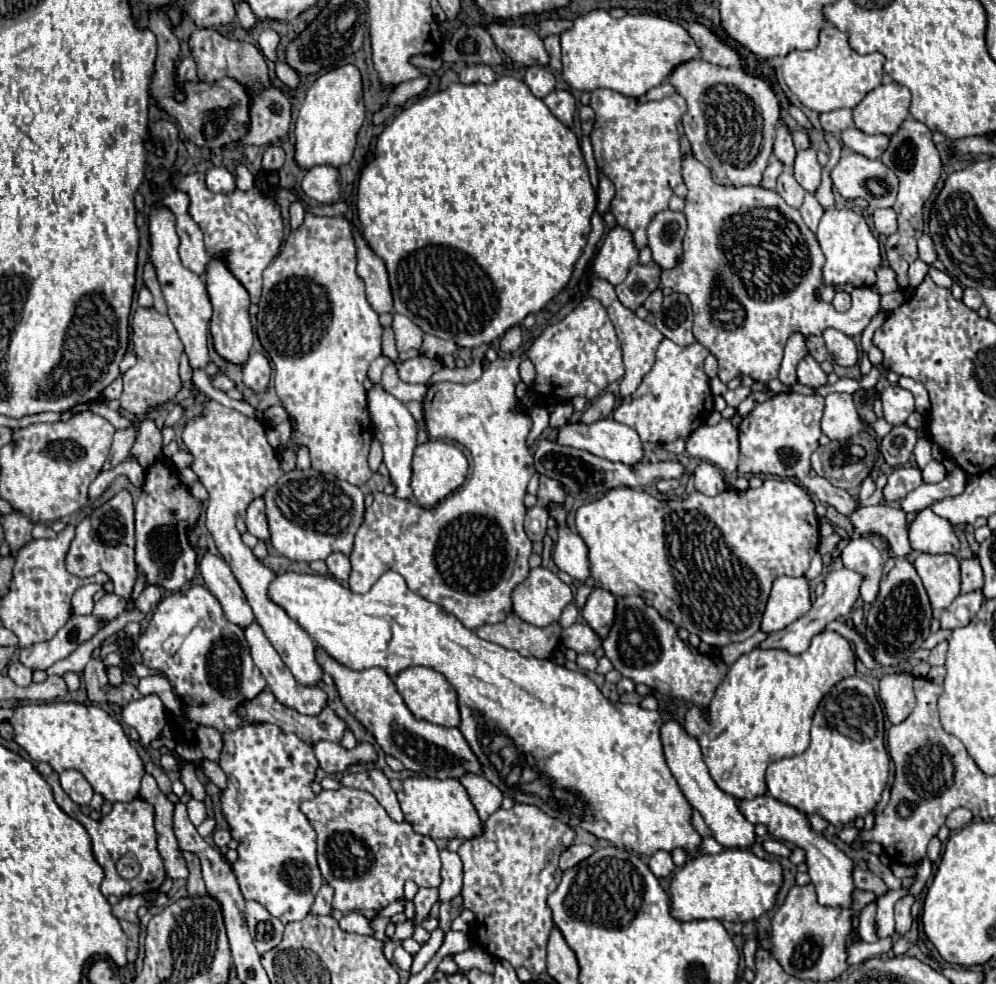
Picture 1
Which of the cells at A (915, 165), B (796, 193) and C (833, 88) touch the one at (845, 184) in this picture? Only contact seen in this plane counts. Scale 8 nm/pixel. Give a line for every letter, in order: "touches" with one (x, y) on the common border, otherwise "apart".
A: touches (896, 177)
B: apart
C: apart

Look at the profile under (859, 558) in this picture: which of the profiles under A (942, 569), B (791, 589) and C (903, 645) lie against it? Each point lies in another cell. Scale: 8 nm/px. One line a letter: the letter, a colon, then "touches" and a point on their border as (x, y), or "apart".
A: apart
B: apart
C: touches (879, 584)

